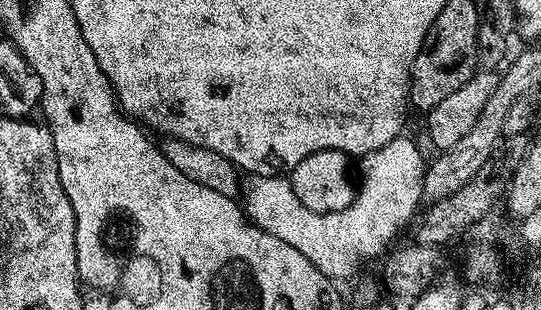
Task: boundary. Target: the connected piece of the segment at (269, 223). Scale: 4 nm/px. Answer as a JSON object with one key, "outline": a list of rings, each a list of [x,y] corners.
{"outline":[[[407,137],[390,141],[390,145],[382,145],[382,149],[374,149],[374,153],[366,153],[359,163],[358,190],[354,201],[346,209],[329,215],[319,215],[306,209],[306,205],[302,205],[298,197],[294,197],[291,182],[284,175],[253,175],[242,187],[244,214],[251,223],[255,223],[266,233],[278,237],[278,241],[286,241],[286,245],[294,245],[294,249],[298,249],[298,253],[302,253],[302,257],[306,257],[306,261],[310,261],[310,265],[317,267],[327,279],[333,281],[348,279],[359,269],[363,259],[372,259],[375,255],[383,256],[393,246],[396,219],[408,219],[416,210],[415,215],[421,210],[426,168],[426,158],[424,159],[423,153],[420,152],[419,145]]]}

